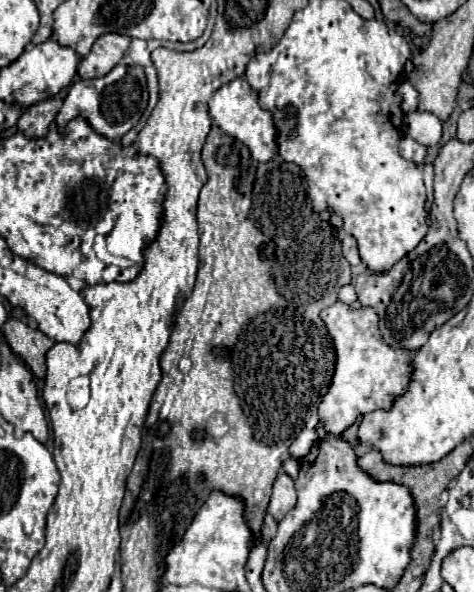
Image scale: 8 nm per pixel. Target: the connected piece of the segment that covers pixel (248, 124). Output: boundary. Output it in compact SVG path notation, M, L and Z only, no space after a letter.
M236 78L230 84L216 90L214 96L210 98L208 106L210 106L210 116L212 116L214 124L220 126L228 136L244 142L250 148L254 160L268 162L268 160L276 158L278 144L276 144L276 126L272 120L272 112L258 104L258 96L250 88L246 78Z

